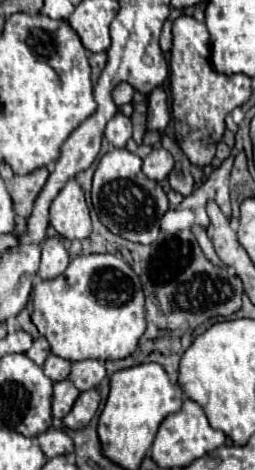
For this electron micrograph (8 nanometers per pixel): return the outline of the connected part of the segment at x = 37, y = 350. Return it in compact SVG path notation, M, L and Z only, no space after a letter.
M39 337L39 339L33 341L33 347L27 351L27 357L29 357L31 361L35 361L39 367L43 367L43 363L45 363L45 359L47 359L49 353L51 353L51 351L49 351L47 339L45 339L45 337Z

